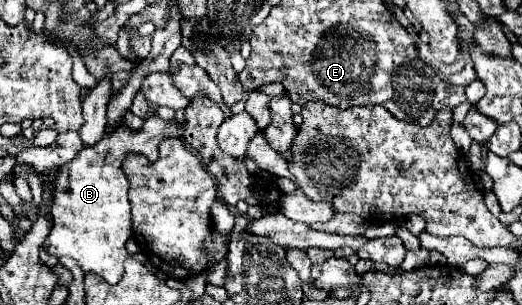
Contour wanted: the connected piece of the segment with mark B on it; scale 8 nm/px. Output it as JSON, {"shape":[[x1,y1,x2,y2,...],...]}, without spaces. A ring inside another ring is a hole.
{"shape":[[148,117,138,131,120,125,112,135,102,137,94,149,82,149,70,163,60,167,56,177,54,189,54,205,52,205,52,219,54,225,50,229,46,241,46,253,52,257,72,257,84,273,96,273,106,283,116,285,124,273,124,261,128,259,126,241,132,237,132,221,130,221,130,203,128,203,128,179,122,173,122,161,128,153,142,153,150,161,158,159,158,143,170,137,182,137,186,127,178,121,166,121,160,117]]}

